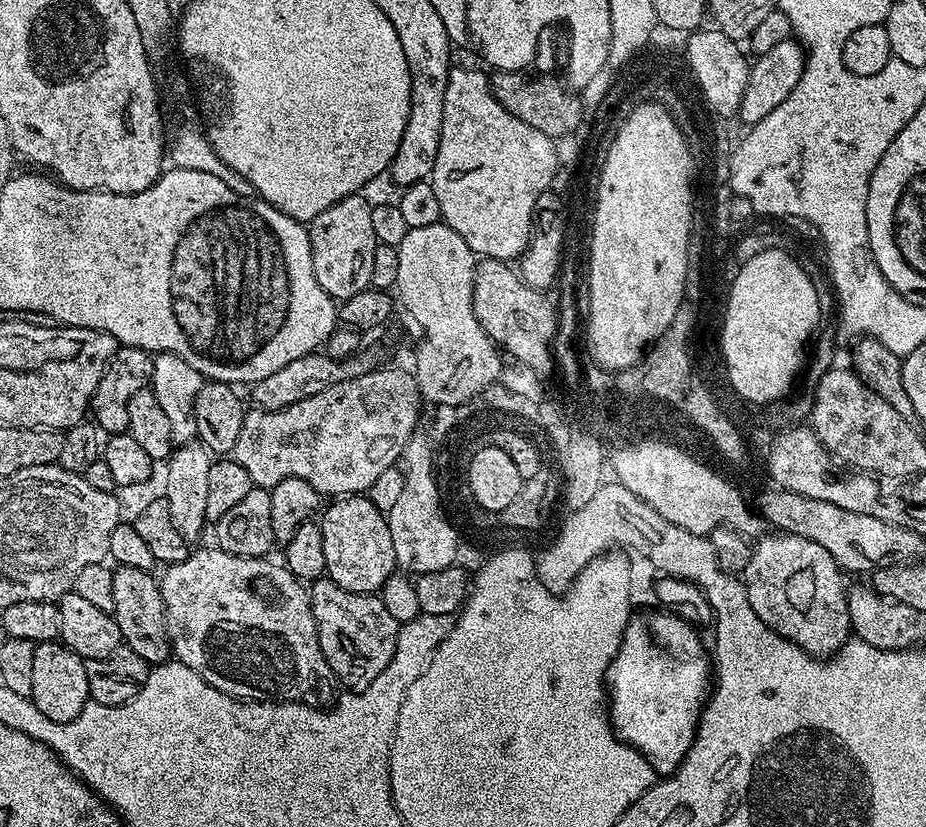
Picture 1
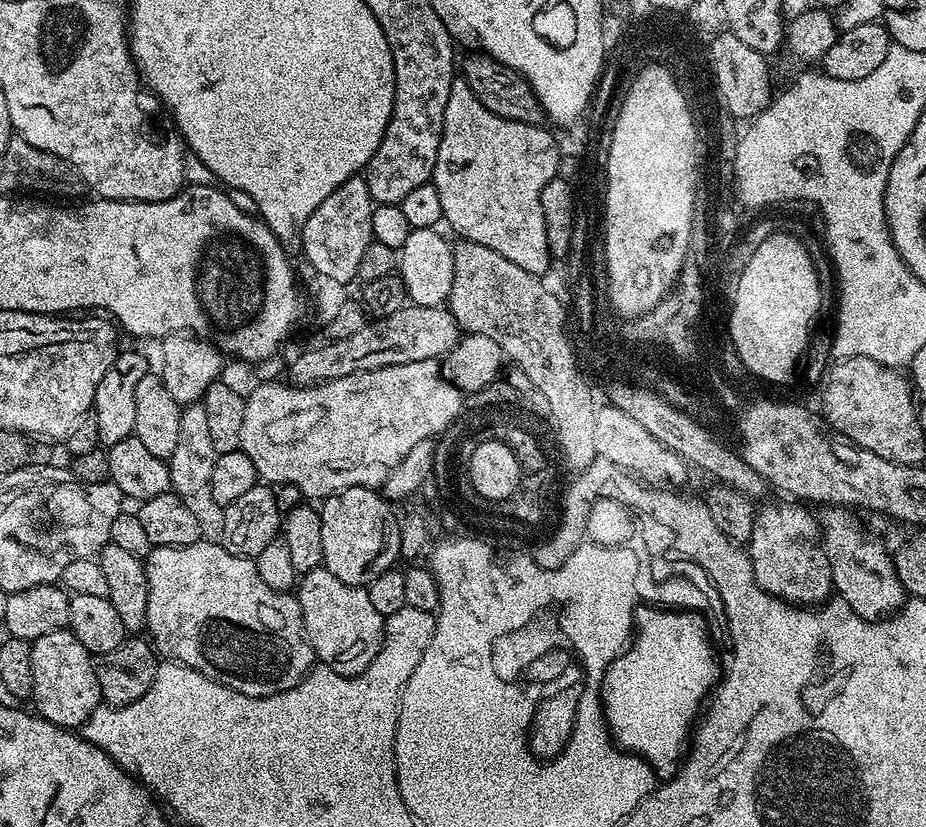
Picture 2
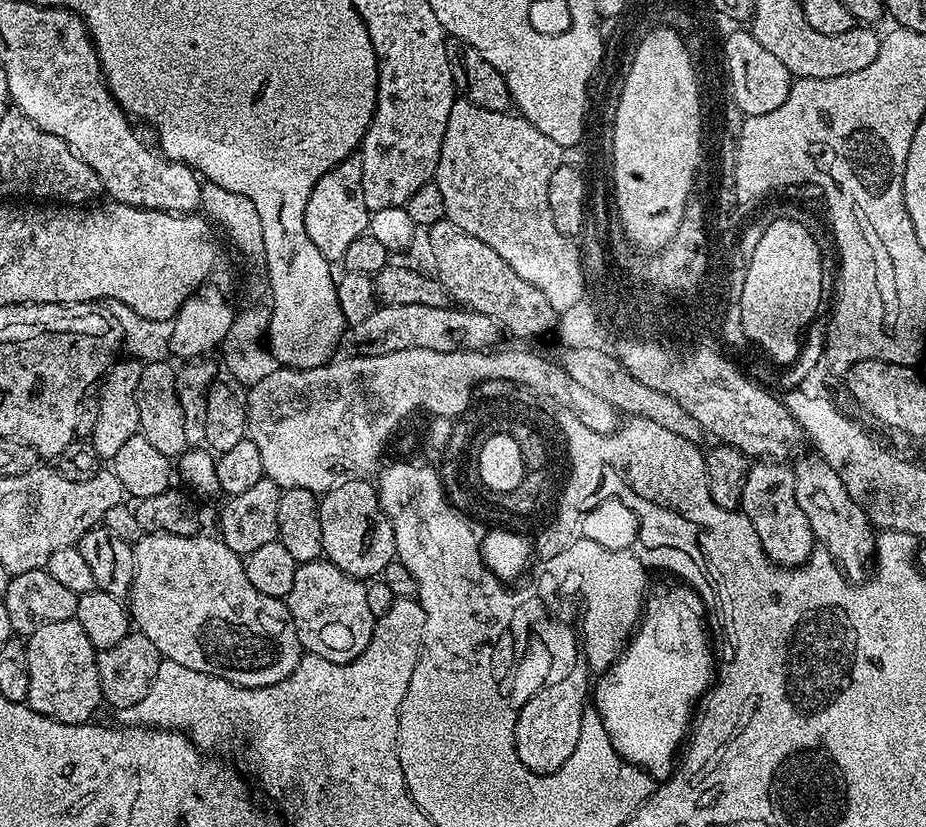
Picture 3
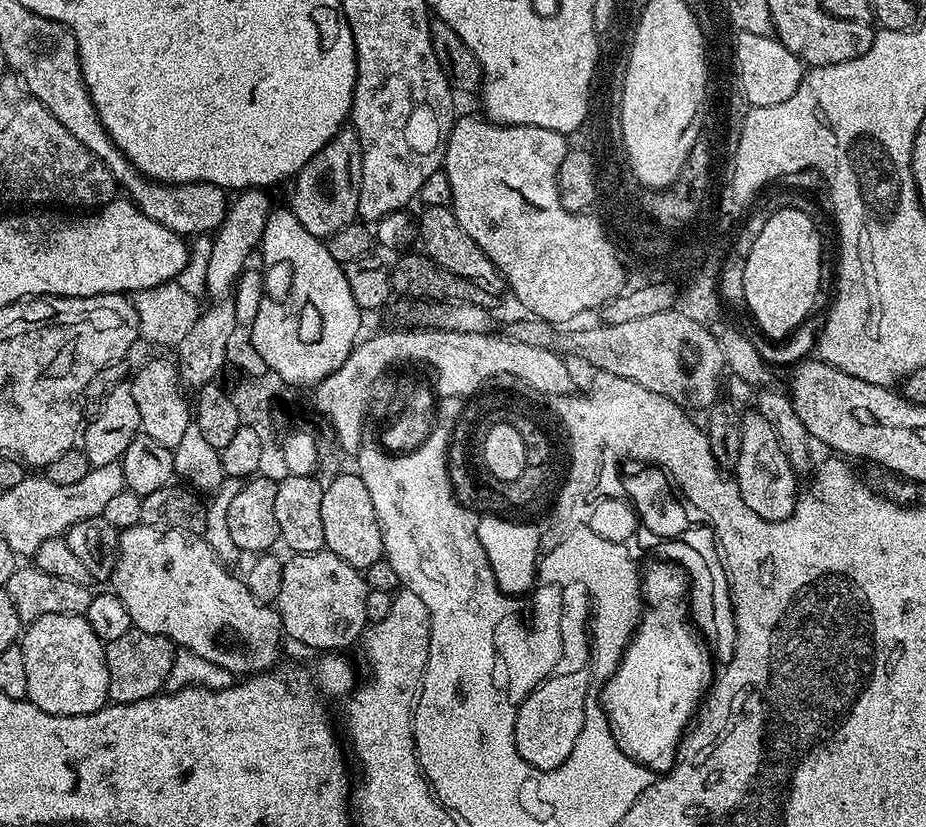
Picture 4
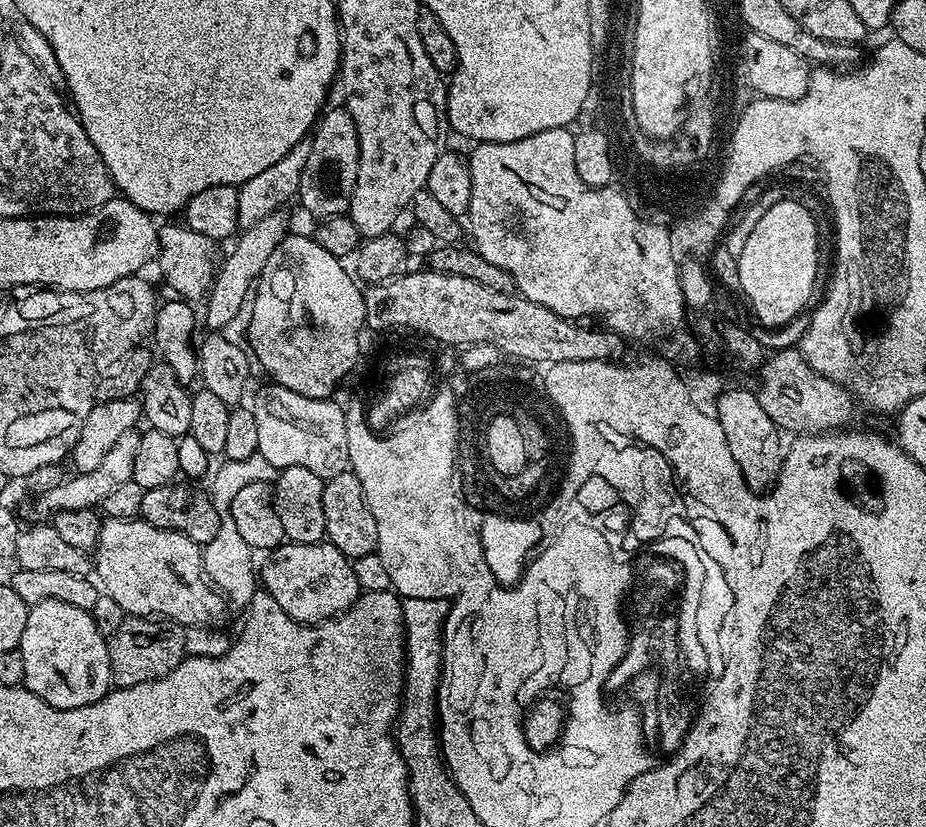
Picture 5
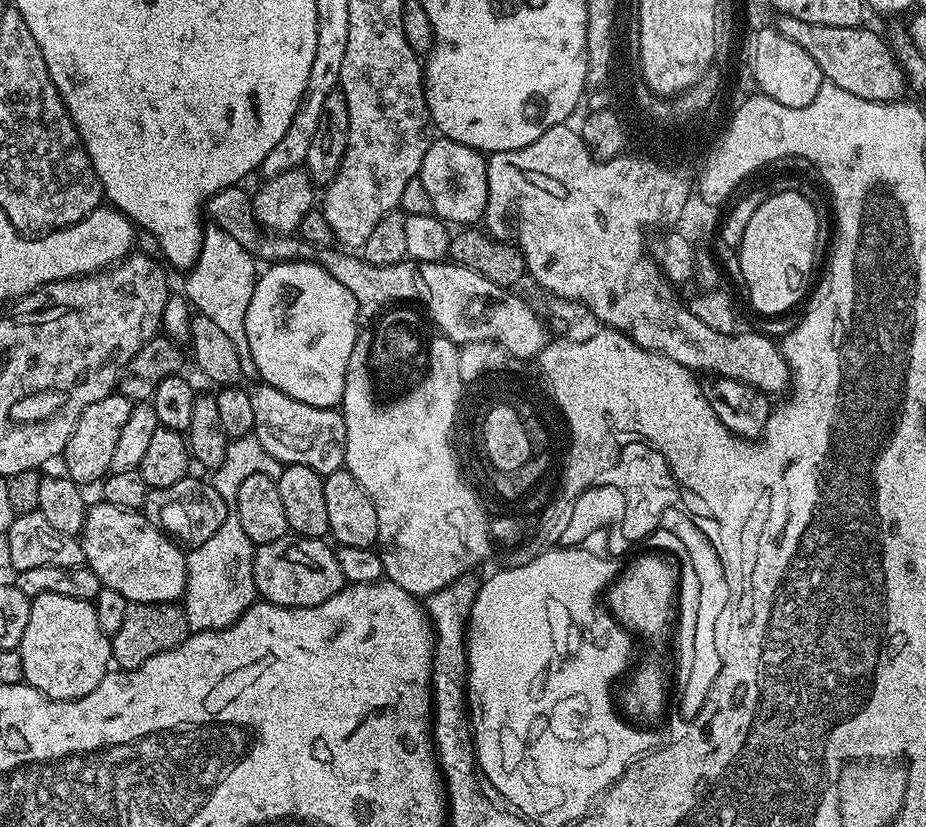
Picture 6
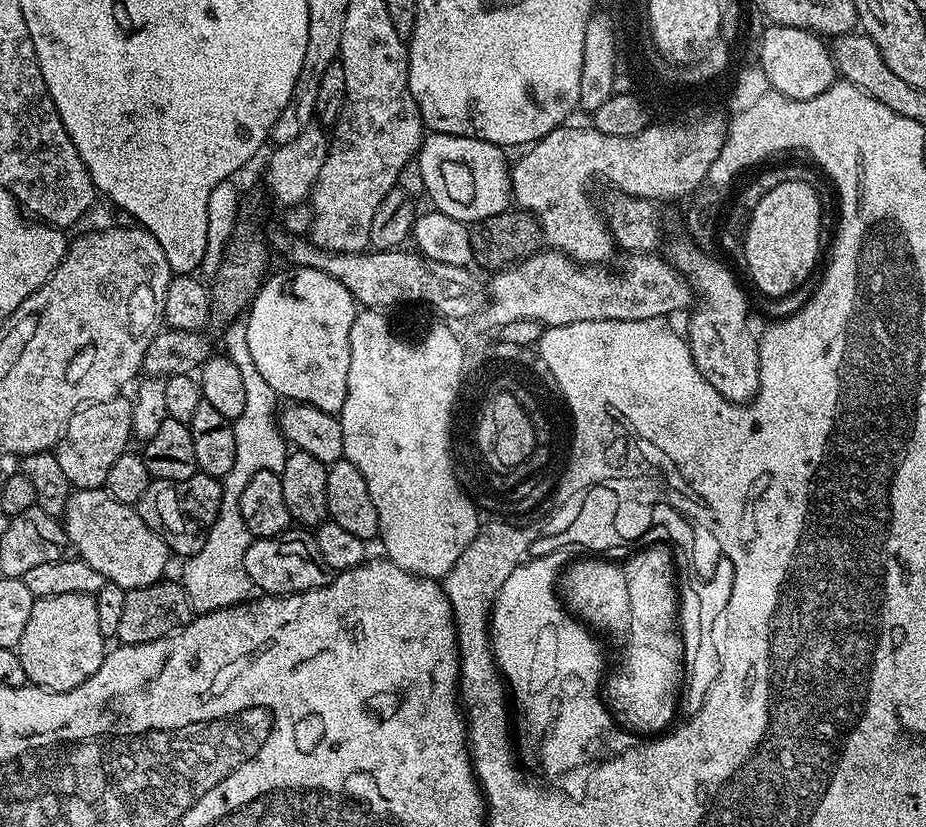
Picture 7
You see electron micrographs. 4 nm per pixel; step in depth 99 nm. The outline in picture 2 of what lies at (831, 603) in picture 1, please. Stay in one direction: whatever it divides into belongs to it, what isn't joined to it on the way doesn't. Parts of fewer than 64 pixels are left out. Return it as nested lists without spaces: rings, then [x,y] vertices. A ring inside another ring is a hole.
[[[788,502],[792,504],[768,504],[764,509],[762,507],[756,513],[756,521],[753,522],[752,536],[746,543],[746,551],[750,559],[752,559],[752,569],[754,570],[754,578],[758,582],[758,586],[763,592],[769,592],[772,596],[779,596],[780,599],[788,601],[793,606],[820,606],[825,603],[833,595],[832,575],[830,574],[830,562],[826,558],[826,550],[824,549],[824,541],[817,517],[807,512],[807,507],[801,506],[796,502]]]

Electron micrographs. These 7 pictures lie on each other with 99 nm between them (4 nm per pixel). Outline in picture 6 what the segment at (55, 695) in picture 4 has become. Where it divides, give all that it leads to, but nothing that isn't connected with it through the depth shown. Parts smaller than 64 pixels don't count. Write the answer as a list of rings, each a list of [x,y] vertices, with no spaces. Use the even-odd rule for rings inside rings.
[[[38,594],[31,597],[30,618],[26,621],[26,630],[22,633],[22,642],[19,646],[24,671],[24,683],[51,698],[51,700],[77,700],[110,671],[112,659],[112,641],[106,634],[102,634],[102,626],[98,626],[96,605],[91,600],[82,598],[66,598],[66,594]]]

